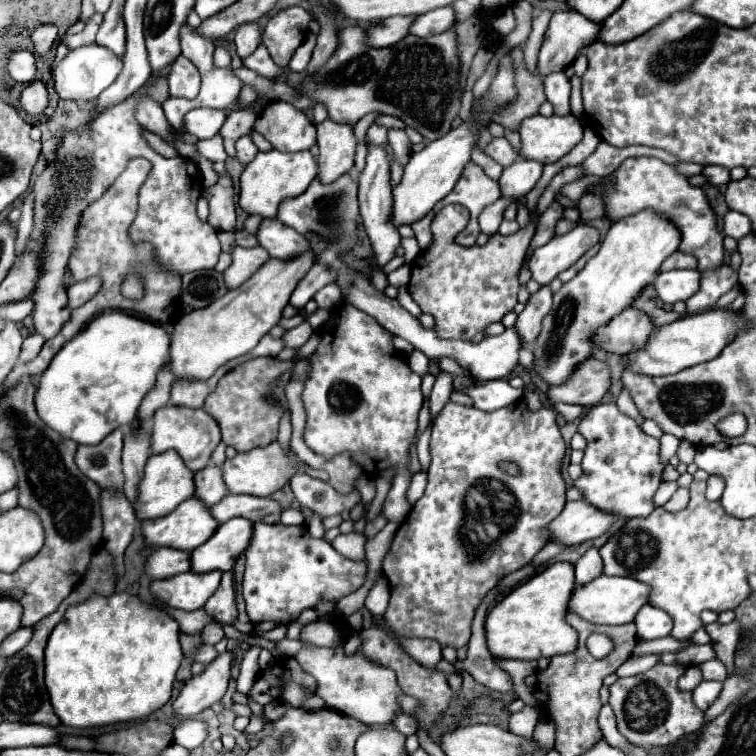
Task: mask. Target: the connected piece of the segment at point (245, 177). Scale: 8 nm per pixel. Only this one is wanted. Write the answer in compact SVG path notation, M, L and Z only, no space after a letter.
M310 150L304 152L258 152L256 158L244 168L240 176L240 208L248 214L260 214L262 218L274 218L278 212L278 204L284 198L302 194L308 184L318 174L318 162L310 154Z

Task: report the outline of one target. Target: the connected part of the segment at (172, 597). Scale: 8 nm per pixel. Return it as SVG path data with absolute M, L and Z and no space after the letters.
M184 572L172 578L154 580L150 586L152 596L162 600L166 606L180 608L180 610L198 610L202 608L208 598L218 590L222 572Z

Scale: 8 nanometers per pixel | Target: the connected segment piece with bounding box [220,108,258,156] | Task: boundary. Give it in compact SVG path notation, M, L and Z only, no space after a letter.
M250 108L246 110L238 110L238 112L232 112L228 118L226 118L226 124L220 128L220 136L224 138L224 148L226 148L226 154L228 156L234 156L234 144L240 136L244 134L250 134L252 130L252 124L256 120L256 112L252 112Z

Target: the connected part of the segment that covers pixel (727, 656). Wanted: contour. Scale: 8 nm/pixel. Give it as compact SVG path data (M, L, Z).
M732 620L730 624L718 624L714 622L704 626L706 632L712 638L712 648L716 652L716 658L720 658L728 672L734 674L736 666L734 666L734 652L736 652L736 644L740 640L740 624L738 620Z

